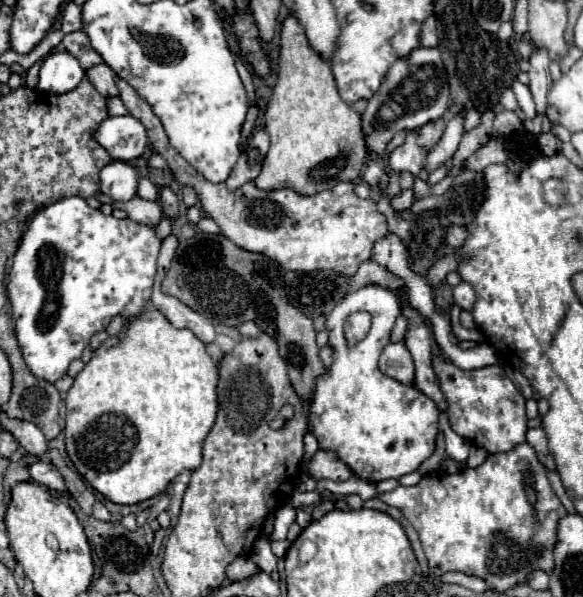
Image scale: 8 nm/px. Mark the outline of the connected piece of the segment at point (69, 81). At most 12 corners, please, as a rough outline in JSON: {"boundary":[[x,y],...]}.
{"boundary":[[66,50],[42,58],[38,88],[50,94],[74,90],[84,76]]}

